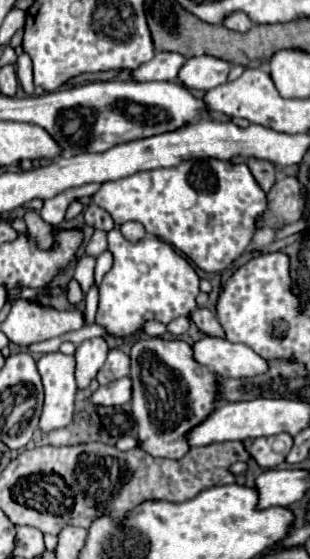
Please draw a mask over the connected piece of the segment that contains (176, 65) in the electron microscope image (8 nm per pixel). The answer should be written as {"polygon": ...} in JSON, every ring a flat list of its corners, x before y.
{"polygon":[[158,52,150,62,142,64,132,72,136,82,152,82,152,80,176,80,180,68,186,64,186,58,178,52]]}

